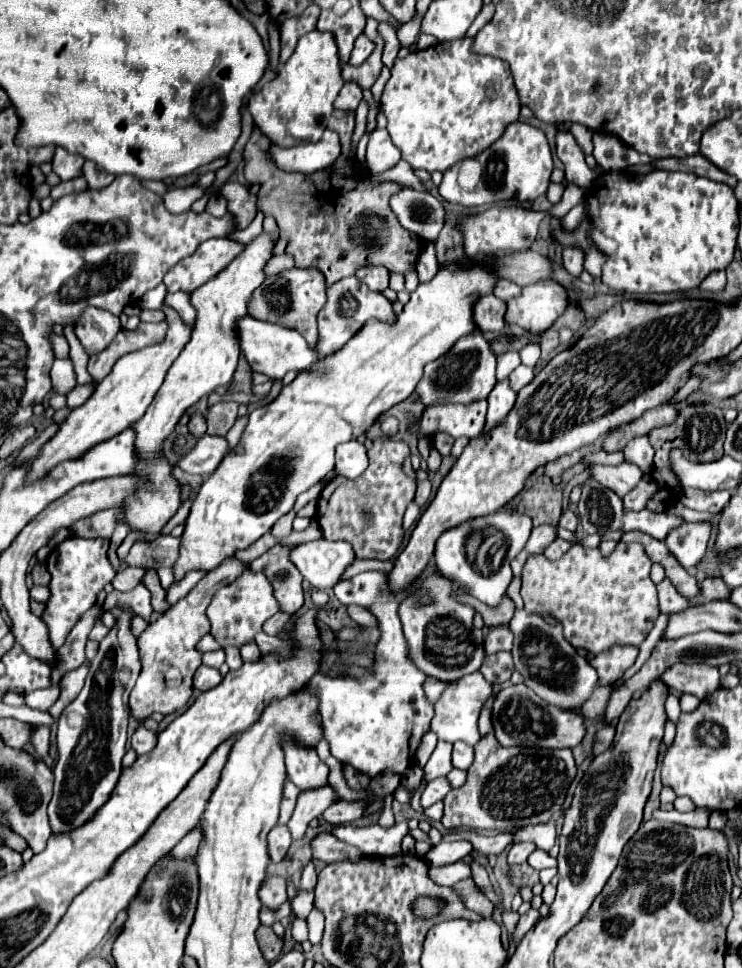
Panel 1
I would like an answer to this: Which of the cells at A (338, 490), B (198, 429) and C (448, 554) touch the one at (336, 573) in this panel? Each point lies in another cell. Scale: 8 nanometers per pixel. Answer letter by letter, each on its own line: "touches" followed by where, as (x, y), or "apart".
A: touches (343, 540)
B: apart
C: apart

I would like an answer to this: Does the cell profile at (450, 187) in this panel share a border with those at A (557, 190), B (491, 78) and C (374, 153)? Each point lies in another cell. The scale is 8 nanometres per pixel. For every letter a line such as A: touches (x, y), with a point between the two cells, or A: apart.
A: touches (547, 187)
B: touches (485, 148)
C: apart

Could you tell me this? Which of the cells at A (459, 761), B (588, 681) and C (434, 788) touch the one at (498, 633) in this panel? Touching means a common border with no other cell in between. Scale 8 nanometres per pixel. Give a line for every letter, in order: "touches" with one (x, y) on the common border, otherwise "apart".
A: apart
B: touches (513, 638)
C: apart

